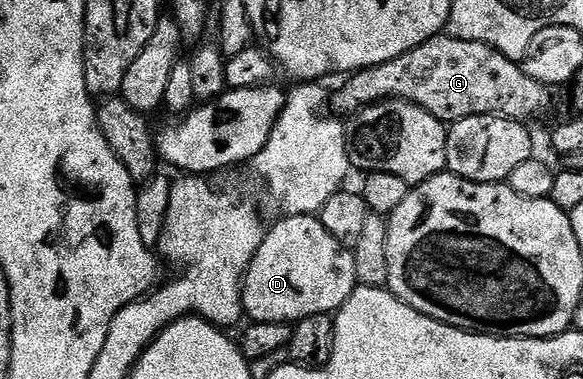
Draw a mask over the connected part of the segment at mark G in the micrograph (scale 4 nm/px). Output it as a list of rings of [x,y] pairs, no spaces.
[[[449,36],[430,38],[424,44],[404,52],[404,56],[396,56],[396,60],[388,60],[370,70],[359,70],[347,77],[346,82],[335,94],[332,94],[332,110],[338,116],[353,116],[375,106],[378,102],[397,100],[411,102],[424,112],[436,116],[443,124],[459,122],[468,116],[484,116],[499,114],[502,118],[531,120],[537,114],[546,114],[550,110],[551,87],[540,84],[528,76],[519,63],[504,56],[494,46],[472,40],[460,40]]]

